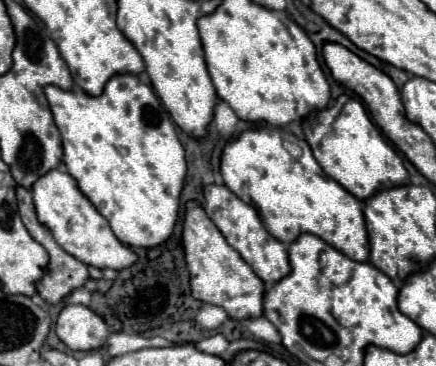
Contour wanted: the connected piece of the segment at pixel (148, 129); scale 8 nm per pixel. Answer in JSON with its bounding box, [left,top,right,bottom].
[45,75,187,247]

